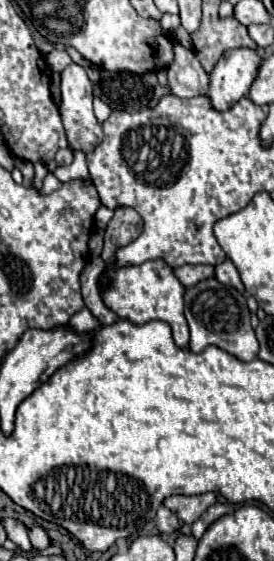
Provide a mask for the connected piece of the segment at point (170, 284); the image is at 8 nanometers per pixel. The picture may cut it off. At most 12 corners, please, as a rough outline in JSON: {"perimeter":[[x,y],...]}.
{"perimeter":[[163,261],[107,269],[103,303],[135,325],[171,325],[189,345],[185,287]]}

